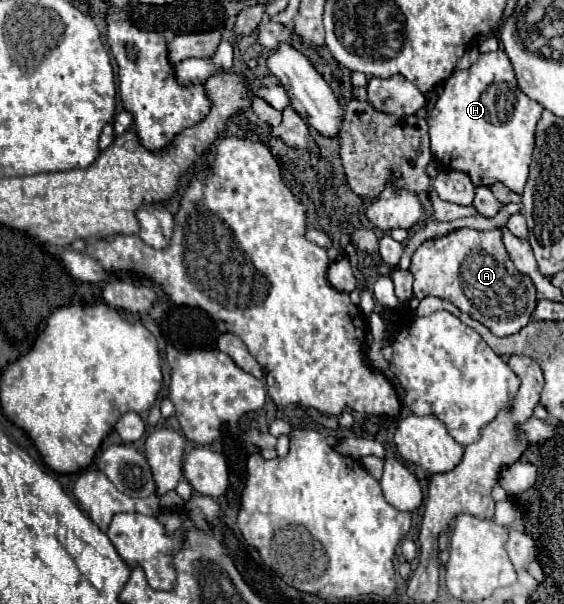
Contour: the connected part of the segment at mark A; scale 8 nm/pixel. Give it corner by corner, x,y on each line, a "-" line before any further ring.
460,228
442,238
428,240
414,252
410,272
418,300
438,296
454,306
456,302
464,302
466,308
462,306
462,310
488,326
496,336
520,332
530,322
530,314
536,306
536,286
510,260
500,228
490,232

